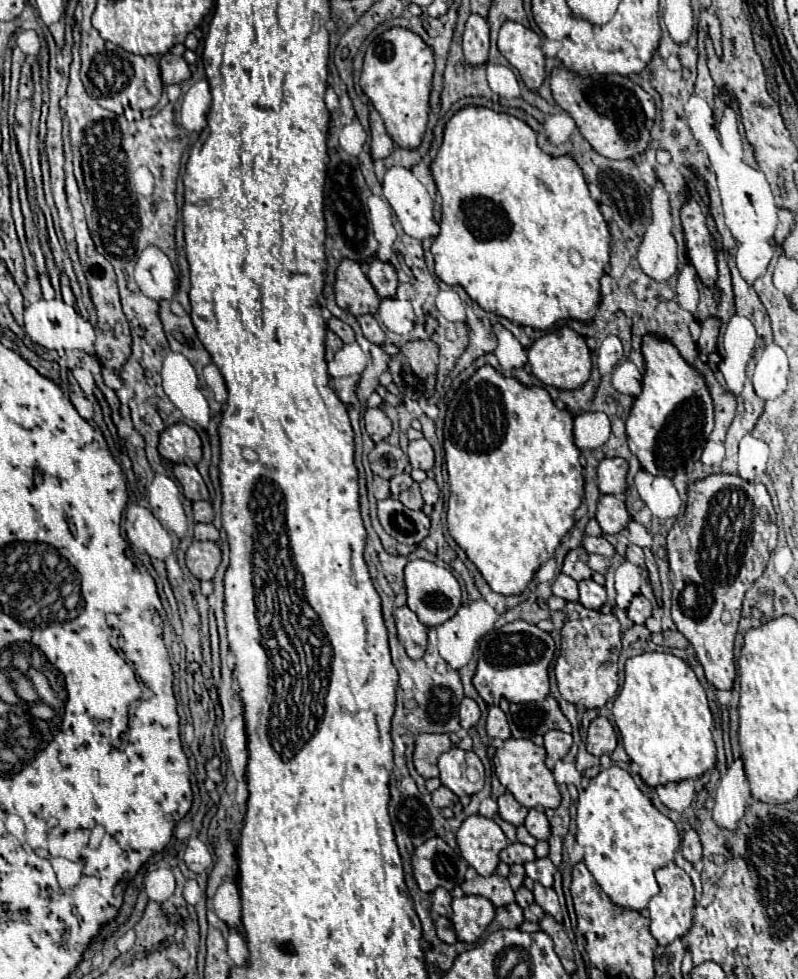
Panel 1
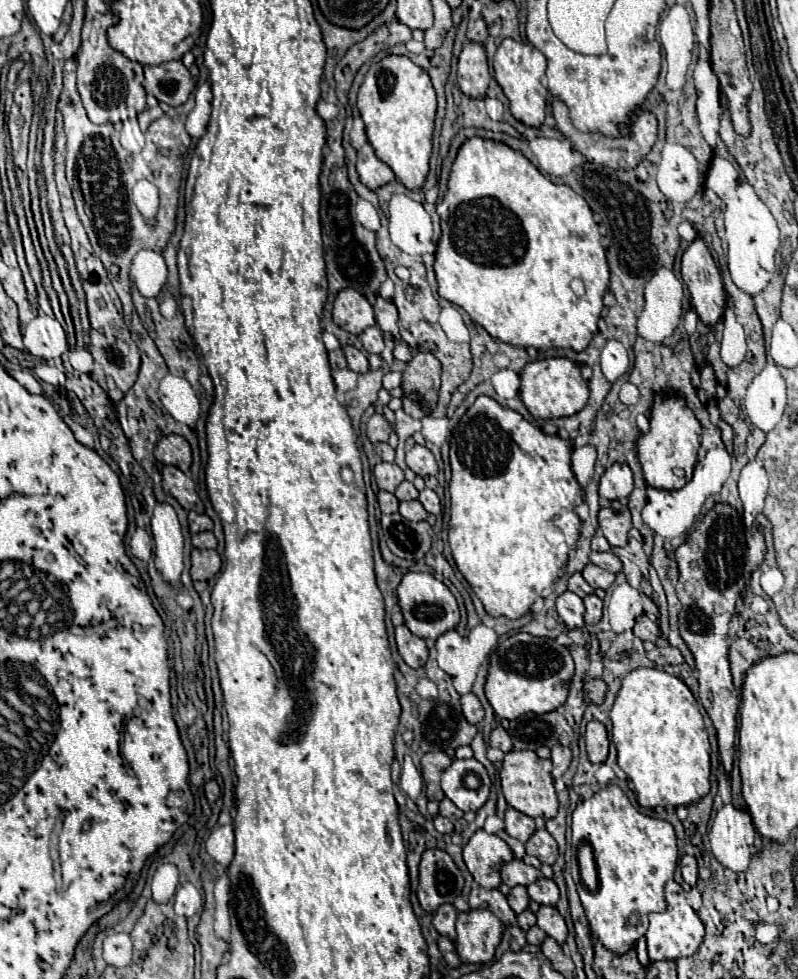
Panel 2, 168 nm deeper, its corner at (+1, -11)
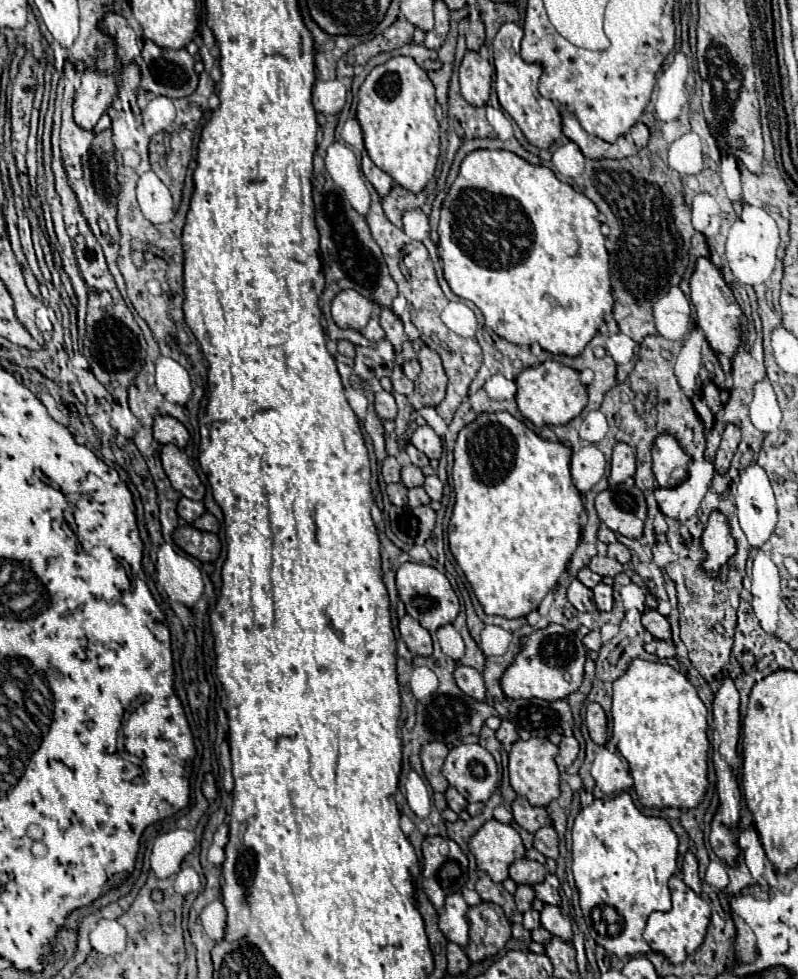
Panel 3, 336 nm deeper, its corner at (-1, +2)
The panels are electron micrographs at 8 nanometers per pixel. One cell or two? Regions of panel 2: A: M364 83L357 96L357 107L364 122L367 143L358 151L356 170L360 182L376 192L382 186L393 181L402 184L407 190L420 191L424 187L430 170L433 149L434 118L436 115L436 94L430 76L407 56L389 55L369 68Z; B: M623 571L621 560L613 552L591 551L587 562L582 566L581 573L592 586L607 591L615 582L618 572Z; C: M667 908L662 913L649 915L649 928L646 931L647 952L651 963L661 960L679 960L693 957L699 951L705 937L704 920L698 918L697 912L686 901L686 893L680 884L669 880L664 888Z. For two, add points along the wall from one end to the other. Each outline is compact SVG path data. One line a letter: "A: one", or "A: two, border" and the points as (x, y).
A: two, border (367, 143), (370, 144), (375, 154), (391, 170), (395, 180)
B: two, border (587, 562), (603, 567), (614, 575)
C: one

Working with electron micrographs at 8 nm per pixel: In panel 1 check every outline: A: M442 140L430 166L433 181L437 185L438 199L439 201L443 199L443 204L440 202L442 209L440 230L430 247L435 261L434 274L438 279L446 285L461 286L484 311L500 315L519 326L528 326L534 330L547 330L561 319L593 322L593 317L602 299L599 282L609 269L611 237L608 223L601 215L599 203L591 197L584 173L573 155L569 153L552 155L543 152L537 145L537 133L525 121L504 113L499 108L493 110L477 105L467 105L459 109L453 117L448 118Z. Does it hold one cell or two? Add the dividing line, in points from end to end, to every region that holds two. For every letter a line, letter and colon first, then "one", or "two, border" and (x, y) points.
A: one

